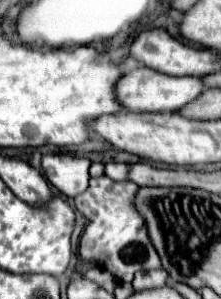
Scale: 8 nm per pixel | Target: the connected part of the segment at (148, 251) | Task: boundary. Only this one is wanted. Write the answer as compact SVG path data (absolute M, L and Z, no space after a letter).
M109 177L91 179L87 191L75 197L75 209L83 213L87 219L87 227L81 235L79 253L85 263L95 263L107 269L115 279L131 283L133 273L137 271L151 271L161 265L155 247L147 239L147 227L143 217L129 205L131 197L135 195L137 185L133 181L119 183Z

